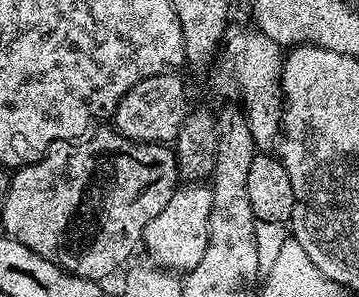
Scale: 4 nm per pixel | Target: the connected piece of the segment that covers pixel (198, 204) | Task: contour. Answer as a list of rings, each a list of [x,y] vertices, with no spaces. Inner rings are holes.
[[[182,184],[175,190],[172,200],[164,204],[160,216],[148,224],[142,237],[144,251],[151,263],[171,272],[185,272],[196,268],[208,248],[208,228],[212,212],[212,192],[206,184]]]

